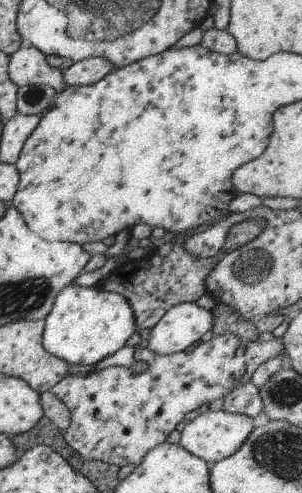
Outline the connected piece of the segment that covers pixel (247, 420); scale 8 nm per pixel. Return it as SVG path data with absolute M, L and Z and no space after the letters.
M200 410L200 412L202 413L197 414L190 422L184 422L178 442L181 448L200 458L206 464L216 463L218 460L223 460L236 452L257 423L251 417L240 413L230 413L222 410L218 410L218 412Z

